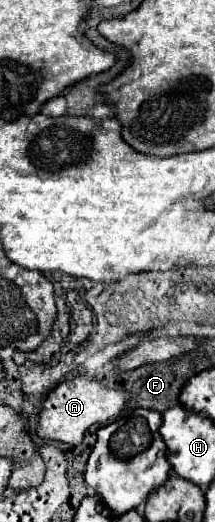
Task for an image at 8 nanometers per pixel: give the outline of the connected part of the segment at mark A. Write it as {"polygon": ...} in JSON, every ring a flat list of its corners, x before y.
{"polygon":[[77,375,69,381,59,383,59,387,55,387,41,409,39,415,39,427,37,433,43,439,51,439,51,441,63,441,69,445,79,445,83,441,85,431,93,425,93,423,105,423,113,417,117,417,123,409,125,403,131,399,131,393,125,389,113,389,107,387,103,381,99,381,97,377,85,377,85,375]]}

